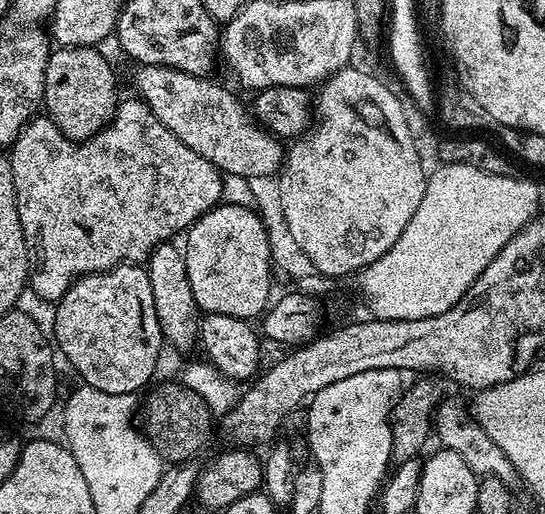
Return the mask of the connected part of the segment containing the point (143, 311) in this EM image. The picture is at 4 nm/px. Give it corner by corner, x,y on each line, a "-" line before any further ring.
125,262
106,272
81,276
61,300
55,301
54,308
56,321
51,335
55,347
87,387
131,396
151,382
160,360
160,347
165,347
166,341
154,310
150,278
143,267

